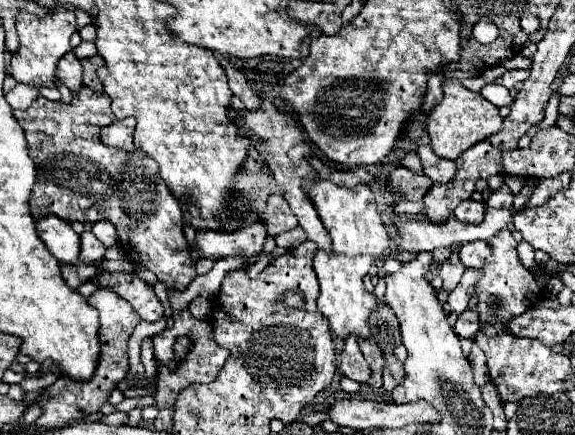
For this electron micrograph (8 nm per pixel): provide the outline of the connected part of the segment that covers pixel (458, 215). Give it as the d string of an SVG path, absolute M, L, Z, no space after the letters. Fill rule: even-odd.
M469 199L459 203L459 207L455 207L455 211L453 211L455 219L459 219L463 223L481 223L483 213L485 213L485 203L477 203L477 201L469 201Z

